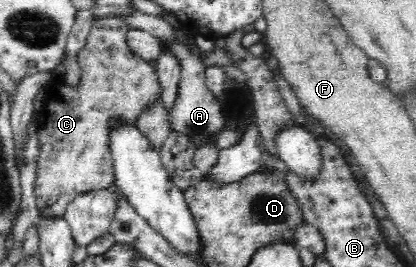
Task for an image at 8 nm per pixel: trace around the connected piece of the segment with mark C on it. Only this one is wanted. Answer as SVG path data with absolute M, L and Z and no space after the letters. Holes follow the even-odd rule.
M109 16L99 21L94 21L87 37L87 44L76 58L82 72L81 83L76 88L68 87L61 81L55 81L46 92L46 100L42 111L39 112L37 137L39 154L37 157L37 169L35 169L35 183L33 183L33 196L35 206L39 210L38 219L61 218L66 207L78 195L97 188L108 189L113 185L114 169L112 155L110 154L109 119L118 117L126 123L136 123L137 115L151 103L160 101L160 81L157 73L152 69L152 63L131 52L127 44L127 33L131 28L127 26L126 19ZM59 190L57 199L53 199L53 193Z

